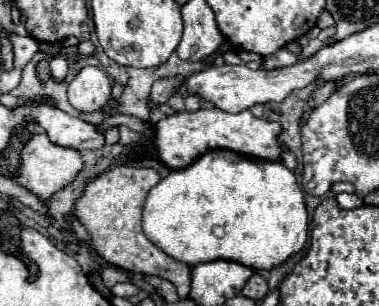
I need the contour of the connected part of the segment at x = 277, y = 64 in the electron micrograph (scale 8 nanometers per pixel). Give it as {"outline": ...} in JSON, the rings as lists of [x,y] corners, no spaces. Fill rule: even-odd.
{"outline":[[[281,48],[281,50],[277,50],[275,54],[271,54],[271,56],[265,58],[263,68],[267,68],[267,70],[283,68],[283,66],[291,66],[291,64],[295,64],[297,60],[299,60],[299,58],[297,58],[293,52],[287,52],[285,48]]]}

